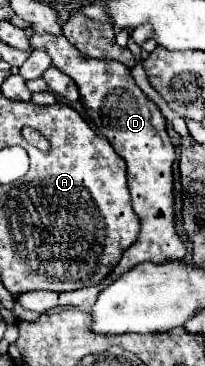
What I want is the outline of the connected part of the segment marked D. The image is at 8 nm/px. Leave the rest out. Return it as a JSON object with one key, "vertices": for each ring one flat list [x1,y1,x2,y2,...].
{"vertices":[[63,34,59,36,37,36,31,38,33,50,45,50,53,66,71,76,79,88,79,100,91,118,91,122,97,126,97,130,111,142,115,152,125,160,127,164,127,184,131,192,133,210,141,220,141,230,137,240,125,250,119,264,113,268,113,272,97,286,81,288,77,292,25,292,25,296,19,296,19,304,27,310,33,310,37,314,45,314,51,308,57,306,71,306,71,308,83,308,89,310,99,292,117,280,123,272,131,270,133,266,141,262,163,262,163,260,183,260,187,254,187,248,183,240,179,238,175,230,175,196,173,196,173,172,171,166,175,162,175,148,171,144,171,138,167,134,167,120,163,118,161,110,141,92,141,88,135,84,131,72,121,62,111,60,95,60,83,56]]}

